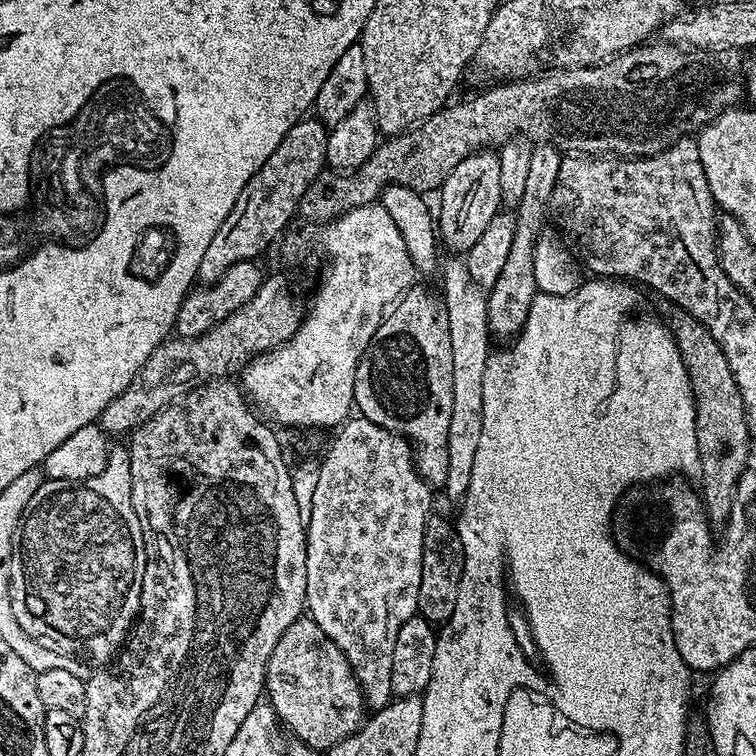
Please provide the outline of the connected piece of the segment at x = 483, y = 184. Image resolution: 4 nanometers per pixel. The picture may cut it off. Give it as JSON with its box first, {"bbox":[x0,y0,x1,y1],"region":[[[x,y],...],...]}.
{"bbox":[438,150,502,254],"region":[[[481,150],[473,156],[467,156],[446,178],[446,182],[438,190],[440,196],[440,212],[438,208],[438,236],[448,248],[453,248],[453,253],[466,254],[478,238],[482,238],[486,226],[490,226],[490,218],[494,218],[496,212],[501,211],[502,201],[500,196],[501,179],[499,178],[499,158],[492,150]]]}

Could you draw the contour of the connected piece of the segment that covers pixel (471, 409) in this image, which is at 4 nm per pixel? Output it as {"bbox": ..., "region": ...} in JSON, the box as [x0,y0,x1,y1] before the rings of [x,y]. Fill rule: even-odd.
{"bbox":[442,258,490,498],"region":[[[452,258],[456,260],[443,261],[442,272],[444,268],[444,292],[442,291],[442,303],[445,312],[448,313],[448,329],[450,330],[450,354],[454,354],[454,406],[450,413],[450,434],[446,438],[446,482],[443,486],[445,493],[456,496],[455,498],[462,498],[466,494],[466,490],[470,486],[470,474],[474,470],[474,457],[478,446],[482,442],[482,378],[486,374],[486,366],[488,365],[488,357],[490,355],[490,347],[488,348],[488,340],[490,341],[490,333],[488,331],[488,297],[485,289],[478,287],[473,282],[468,273],[468,265],[463,259]]]}

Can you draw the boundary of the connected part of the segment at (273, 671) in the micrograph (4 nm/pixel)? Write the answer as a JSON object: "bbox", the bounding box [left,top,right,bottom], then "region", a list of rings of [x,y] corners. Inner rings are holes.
{"bbox":[264,618,366,750],"region":[[[310,618],[294,621],[278,638],[278,646],[268,659],[264,690],[281,725],[313,750],[333,748],[358,731],[366,719],[364,695],[346,654]]]}

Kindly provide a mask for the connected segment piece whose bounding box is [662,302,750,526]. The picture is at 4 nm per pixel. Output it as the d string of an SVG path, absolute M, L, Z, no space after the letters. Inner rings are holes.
M668 302L663 305L663 319L668 331L680 351L692 387L692 397L696 407L696 437L698 438L698 495L704 506L704 514L709 525L727 525L728 515L734 507L738 496L740 479L749 467L748 461L748 419L742 402L742 390L738 390L738 382L734 382L734 373L730 370L730 362L726 362L726 354L722 354L722 346L685 308L678 308Z

